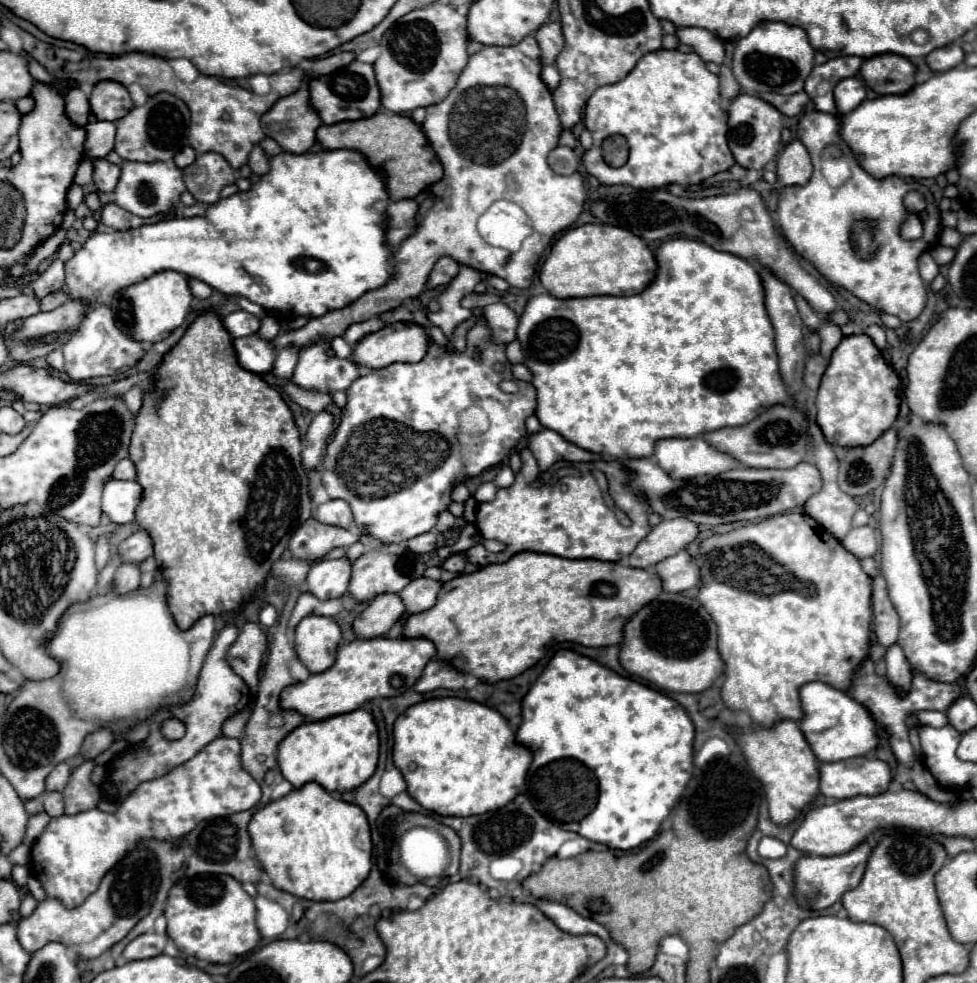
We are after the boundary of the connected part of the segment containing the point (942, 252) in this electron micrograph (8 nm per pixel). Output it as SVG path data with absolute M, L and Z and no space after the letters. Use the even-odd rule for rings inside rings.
M934 244L928 252L932 254L932 258L934 258L940 266L942 266L942 264L950 264L952 258L954 258L954 254L956 254L954 248L946 248L946 246L942 246L942 244Z

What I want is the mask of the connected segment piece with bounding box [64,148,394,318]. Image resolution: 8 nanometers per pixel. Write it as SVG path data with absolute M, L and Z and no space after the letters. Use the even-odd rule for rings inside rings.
M320 150L320 152L304 152L304 154L292 154L292 152L280 152L276 156L270 158L270 170L268 174L260 176L258 182L252 184L250 190L246 192L238 192L226 200L220 200L216 204L210 204L206 208L204 216L194 216L194 218L168 218L168 220L160 220L156 224L148 224L148 226L140 226L136 230L126 230L126 232L94 232L86 244L76 250L74 258L66 262L66 286L64 292L72 294L72 298L90 298L90 304L100 302L112 294L116 294L120 288L126 288L134 282L140 282L144 278L148 278L150 274L162 272L162 270L176 270L180 274L186 274L190 278L202 280L208 286L212 286L214 290L220 290L222 294L228 296L239 296L248 298L250 301L266 308L268 312L274 312L278 316L286 318L286 312L290 312L292 316L306 316L306 318L318 318L322 314L328 314L332 310L342 310L346 306L350 306L352 302L356 302L362 294L370 292L370 290L378 290L384 284L388 284L394 276L394 266L392 266L392 252L386 244L386 228L388 228L388 188L386 188L386 174L378 168L372 168L366 160L364 154L360 154L358 150ZM244 272L250 274L258 283L266 285L266 293L244 293Z

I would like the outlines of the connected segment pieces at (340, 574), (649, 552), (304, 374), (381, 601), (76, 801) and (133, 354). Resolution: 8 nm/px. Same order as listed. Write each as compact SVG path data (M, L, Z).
M348 558L340 560L320 560L316 562L308 576L306 576L306 590L320 598L320 600L330 600L330 598L340 598L348 590L350 582L350 562Z
M688 518L662 520L630 554L630 566L644 570L652 568L664 558L678 554L678 550L684 550L698 538L698 534L698 524L690 522Z
M316 342L314 346L300 350L292 384L300 386L302 390L314 390L322 394L350 388L350 384L360 376L360 366L354 360L328 356L328 346L330 344L326 342Z
M380 594L374 598L364 612L360 612L352 624L352 630L358 638L378 638L388 634L396 620L404 614L402 600L398 594Z
M86 760L82 766L78 766L72 776L70 782L66 786L64 794L64 810L66 814L78 814L90 808L96 808L100 802L100 788L96 784L90 782L90 772L96 764Z
M98 304L92 310L88 310L86 322L82 322L82 326L74 332L74 338L70 338L70 342L62 346L62 352L66 362L66 374L76 382L84 382L96 376L114 376L136 366L136 362L140 362L140 358L144 356L144 346L142 342L130 338L116 326L112 310L108 306Z

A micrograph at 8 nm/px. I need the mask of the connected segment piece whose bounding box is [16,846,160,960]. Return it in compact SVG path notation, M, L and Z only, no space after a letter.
M138 846L102 878L98 890L90 894L90 898L86 898L82 906L66 910L54 898L46 898L44 902L40 902L28 918L22 918L16 924L18 942L28 954L34 954L42 946L46 946L46 942L62 942L80 958L94 960L116 942L120 942L136 926L136 922L150 912L160 882L158 878L156 858L144 846Z

